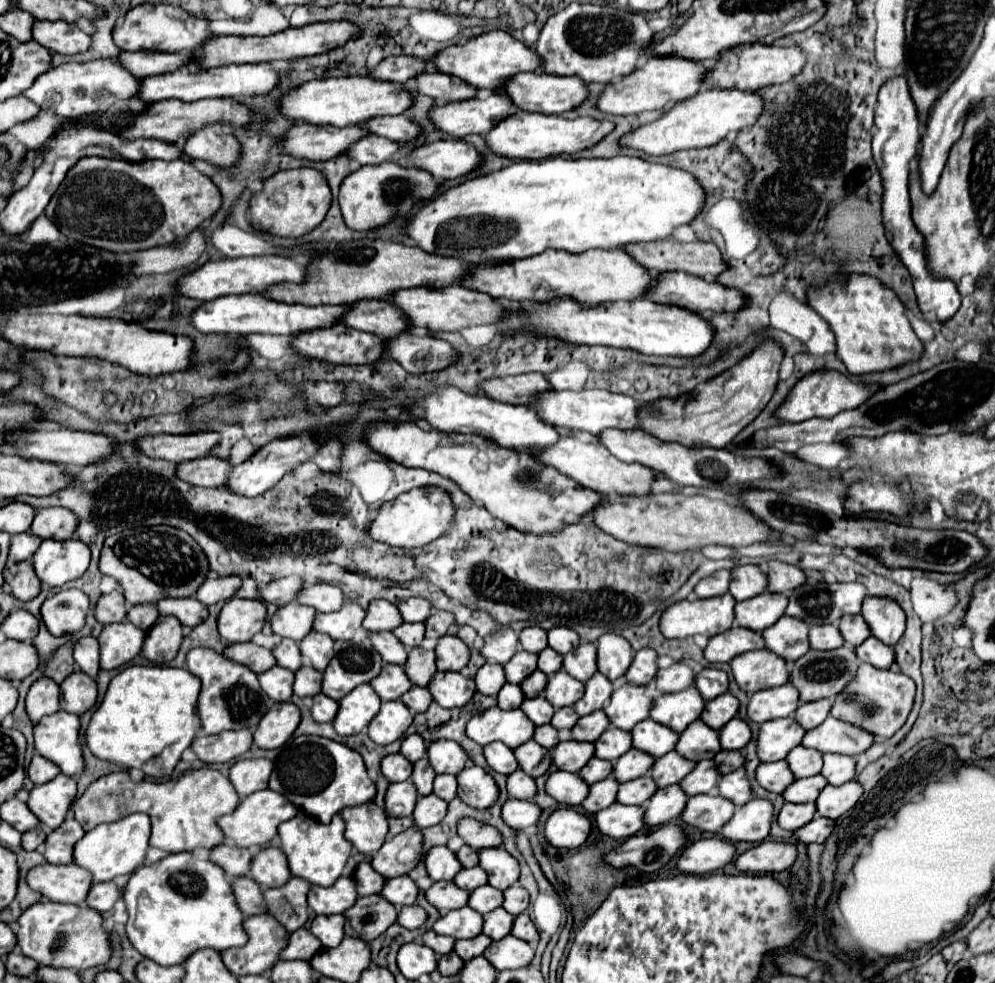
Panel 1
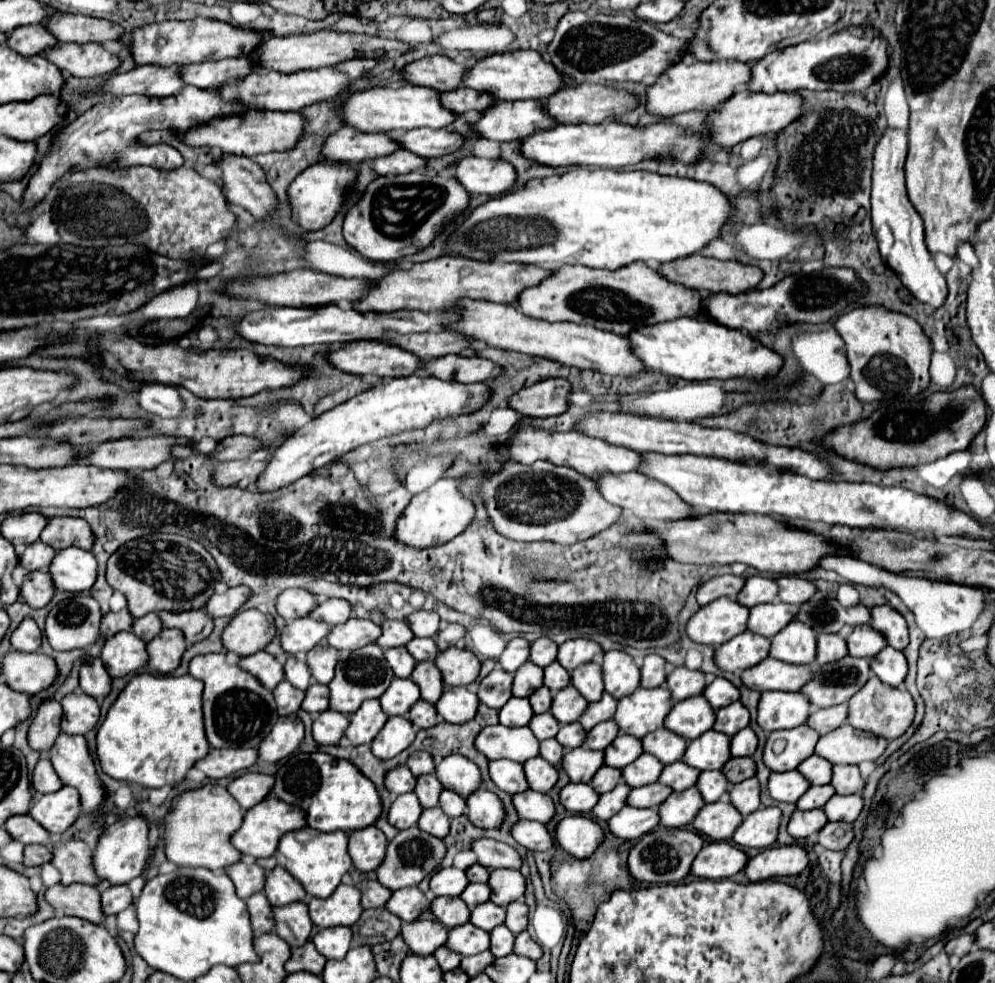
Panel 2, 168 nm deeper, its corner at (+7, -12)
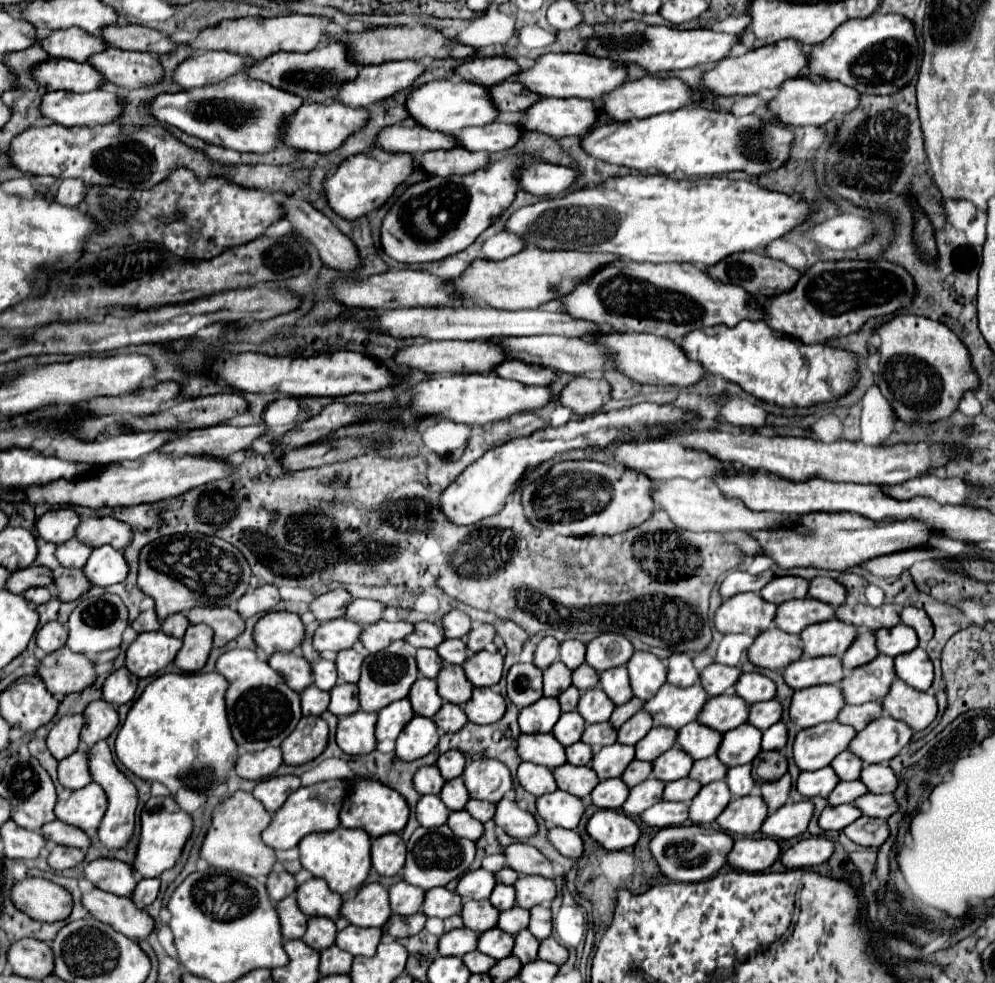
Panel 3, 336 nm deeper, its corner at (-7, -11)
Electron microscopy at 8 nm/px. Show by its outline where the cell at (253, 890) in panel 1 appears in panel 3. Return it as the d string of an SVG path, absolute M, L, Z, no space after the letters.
M288 896L288 898L280 900L276 904L276 910L278 910L278 918L280 918L282 936L288 936L288 940L302 938L304 932L306 932L308 916L304 916L300 912L300 908L296 906L296 898L294 896Z

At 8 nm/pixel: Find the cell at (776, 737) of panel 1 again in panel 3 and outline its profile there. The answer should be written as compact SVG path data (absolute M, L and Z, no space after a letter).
M836 720L804 728L794 738L794 762L800 770L820 770L844 752L854 736L856 730L852 726L844 726Z

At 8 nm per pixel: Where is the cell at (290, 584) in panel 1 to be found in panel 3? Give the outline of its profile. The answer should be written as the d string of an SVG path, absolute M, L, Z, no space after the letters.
M336 588L326 594L316 596L308 608L318 622L326 622L326 620L334 620L334 618L344 616L344 606L348 606L350 600L352 598L344 588Z

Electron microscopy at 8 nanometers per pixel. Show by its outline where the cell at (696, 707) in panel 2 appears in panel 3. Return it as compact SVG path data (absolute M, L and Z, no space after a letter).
M736 694L734 696L714 696L714 698L708 698L708 702L704 704L704 710L700 710L696 720L724 734L746 722L748 708L750 706L744 704L744 700L736 698Z

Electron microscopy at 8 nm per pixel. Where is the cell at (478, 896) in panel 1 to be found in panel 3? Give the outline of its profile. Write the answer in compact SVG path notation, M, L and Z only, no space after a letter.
M508 908L504 912L500 912L500 918L498 918L498 928L508 932L508 934L516 934L518 930L526 928L528 926L528 920L530 920L530 914L528 910L524 908Z

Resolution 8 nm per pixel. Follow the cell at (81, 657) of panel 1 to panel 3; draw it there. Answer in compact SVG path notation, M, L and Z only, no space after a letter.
M126 668L114 670L102 684L102 698L112 704L126 704L134 698L138 678Z

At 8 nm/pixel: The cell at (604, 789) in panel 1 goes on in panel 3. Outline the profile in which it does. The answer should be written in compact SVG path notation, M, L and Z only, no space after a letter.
M650 776L648 780L640 782L638 786L634 786L630 790L626 802L622 804L622 812L628 814L628 816L642 814L646 808L650 808L652 804L662 800L662 790L664 790L664 782Z

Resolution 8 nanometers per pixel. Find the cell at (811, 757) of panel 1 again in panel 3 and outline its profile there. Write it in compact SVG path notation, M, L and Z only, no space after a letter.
M840 752L836 756L836 760L830 762L830 766L834 768L834 772L840 780L858 780L864 762L858 756L854 756L852 752Z

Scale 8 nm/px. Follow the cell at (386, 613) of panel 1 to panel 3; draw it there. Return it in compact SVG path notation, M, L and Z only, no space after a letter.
M416 622L412 634L404 638L414 648L436 648L444 640L444 632L438 624L432 622Z

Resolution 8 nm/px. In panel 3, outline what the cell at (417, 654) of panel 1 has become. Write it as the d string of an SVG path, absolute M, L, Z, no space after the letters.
M444 664L438 678L438 692L446 702L462 704L472 696L472 684L466 680L462 666L456 664Z

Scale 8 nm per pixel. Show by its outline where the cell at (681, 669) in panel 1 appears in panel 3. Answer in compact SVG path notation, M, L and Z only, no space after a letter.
M710 664L700 672L700 686L712 698L712 696L722 694L726 688L734 686L740 674L742 672L738 668L730 668L724 664Z

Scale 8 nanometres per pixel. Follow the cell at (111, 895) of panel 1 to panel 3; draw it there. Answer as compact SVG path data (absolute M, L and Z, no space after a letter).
M144 878L144 880L140 880L136 884L136 890L132 892L130 898L132 898L132 902L136 906L144 908L144 906L148 906L148 904L152 904L156 900L158 888L160 888L160 878L148 878L148 880Z

